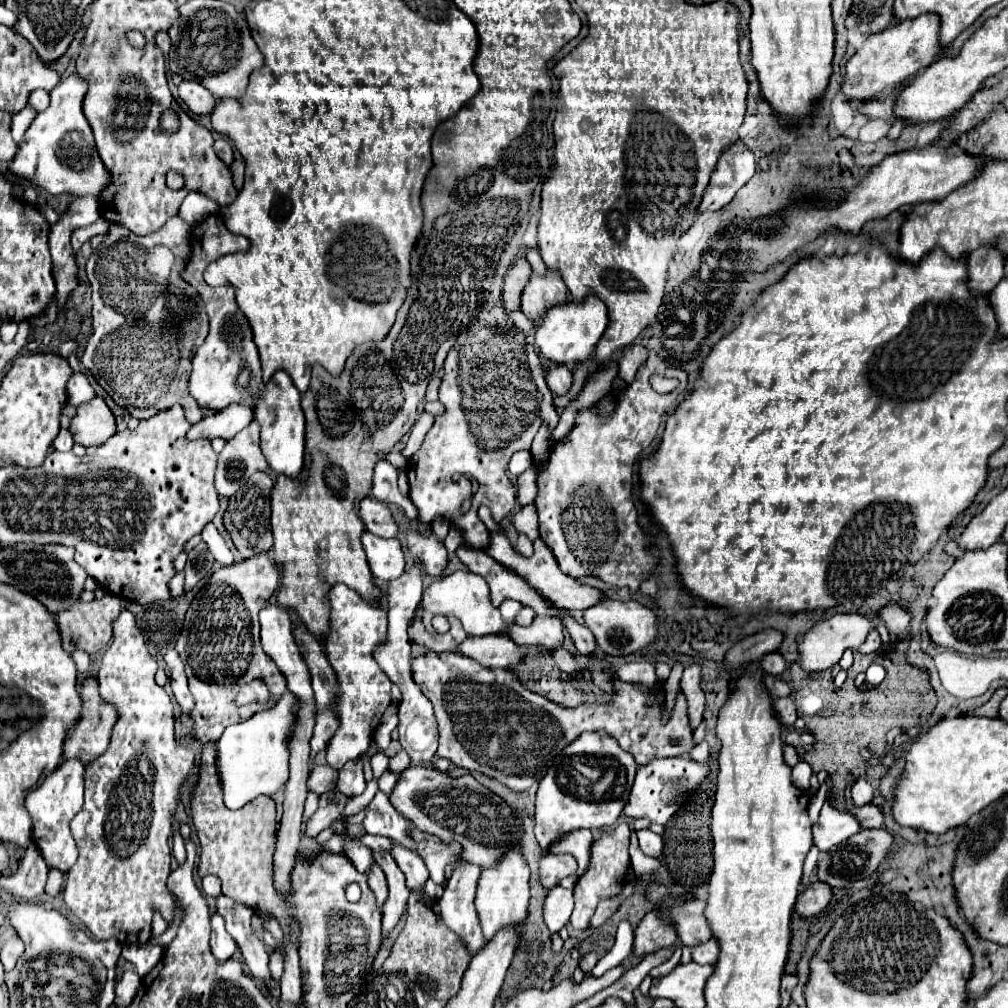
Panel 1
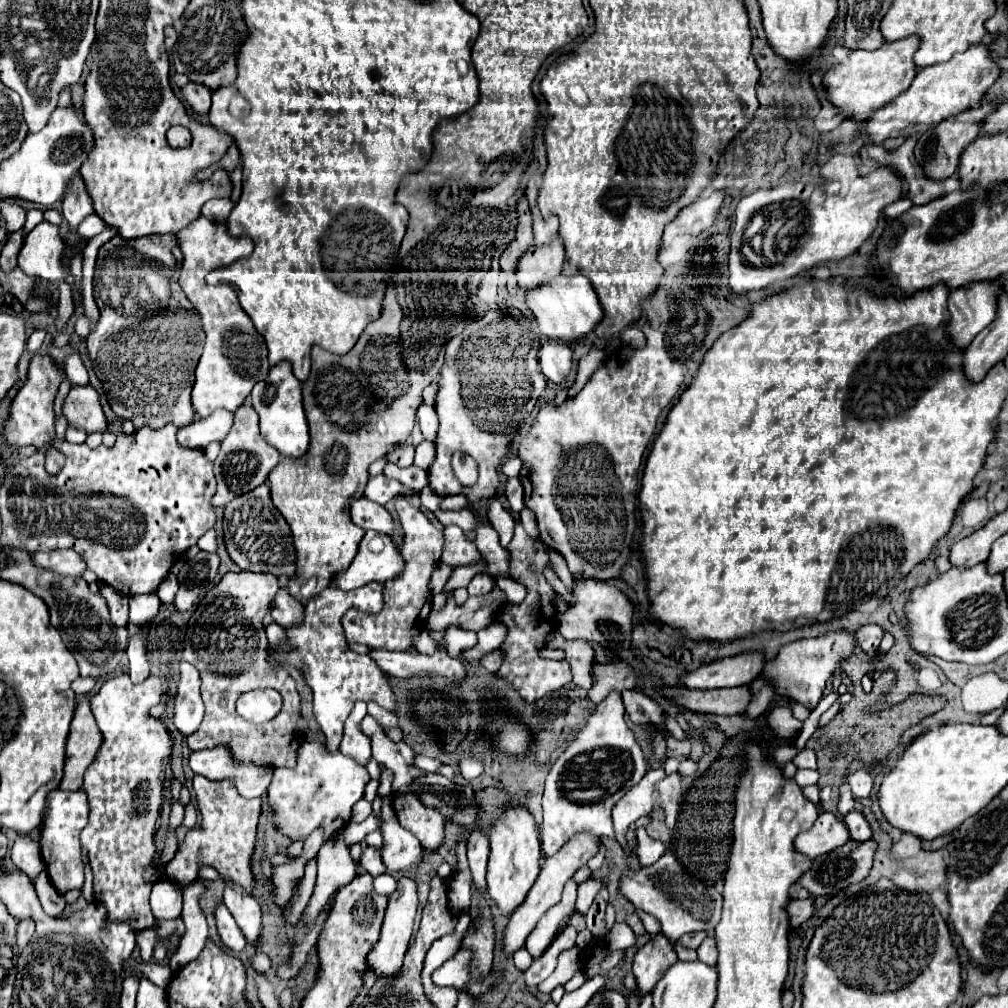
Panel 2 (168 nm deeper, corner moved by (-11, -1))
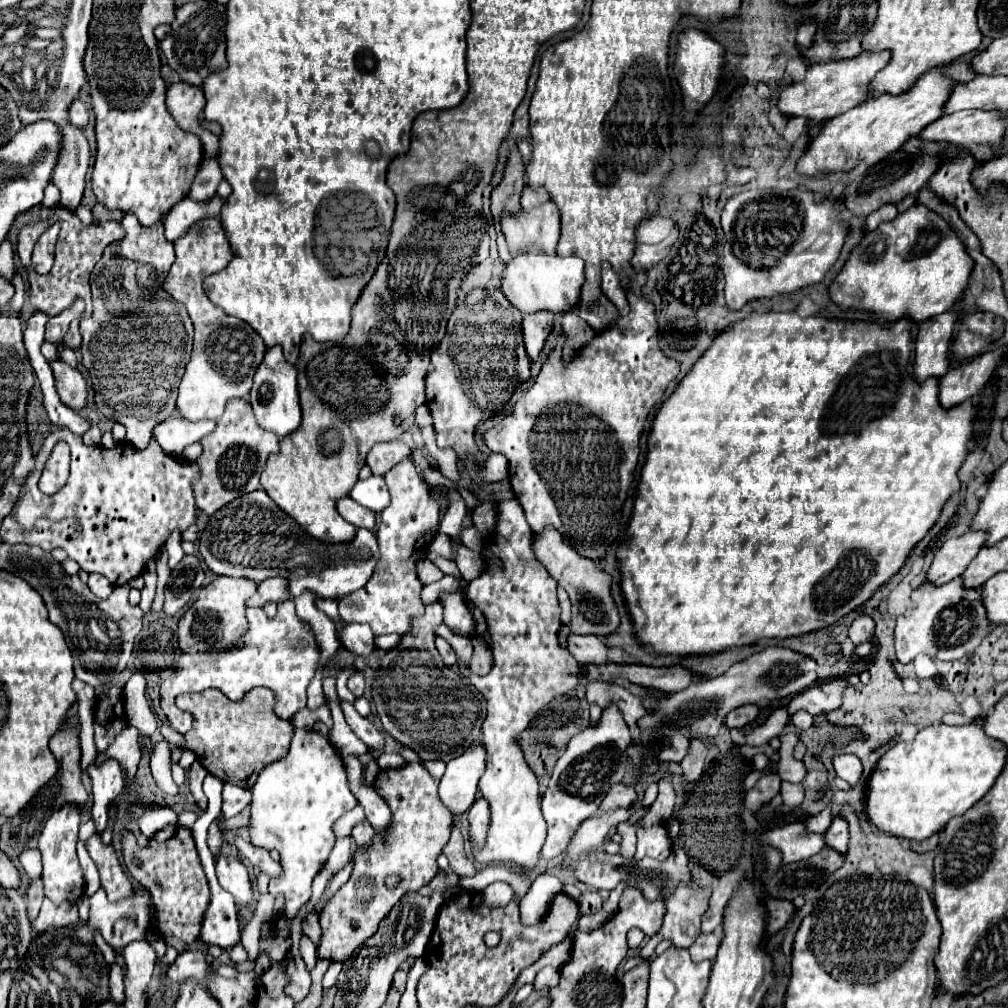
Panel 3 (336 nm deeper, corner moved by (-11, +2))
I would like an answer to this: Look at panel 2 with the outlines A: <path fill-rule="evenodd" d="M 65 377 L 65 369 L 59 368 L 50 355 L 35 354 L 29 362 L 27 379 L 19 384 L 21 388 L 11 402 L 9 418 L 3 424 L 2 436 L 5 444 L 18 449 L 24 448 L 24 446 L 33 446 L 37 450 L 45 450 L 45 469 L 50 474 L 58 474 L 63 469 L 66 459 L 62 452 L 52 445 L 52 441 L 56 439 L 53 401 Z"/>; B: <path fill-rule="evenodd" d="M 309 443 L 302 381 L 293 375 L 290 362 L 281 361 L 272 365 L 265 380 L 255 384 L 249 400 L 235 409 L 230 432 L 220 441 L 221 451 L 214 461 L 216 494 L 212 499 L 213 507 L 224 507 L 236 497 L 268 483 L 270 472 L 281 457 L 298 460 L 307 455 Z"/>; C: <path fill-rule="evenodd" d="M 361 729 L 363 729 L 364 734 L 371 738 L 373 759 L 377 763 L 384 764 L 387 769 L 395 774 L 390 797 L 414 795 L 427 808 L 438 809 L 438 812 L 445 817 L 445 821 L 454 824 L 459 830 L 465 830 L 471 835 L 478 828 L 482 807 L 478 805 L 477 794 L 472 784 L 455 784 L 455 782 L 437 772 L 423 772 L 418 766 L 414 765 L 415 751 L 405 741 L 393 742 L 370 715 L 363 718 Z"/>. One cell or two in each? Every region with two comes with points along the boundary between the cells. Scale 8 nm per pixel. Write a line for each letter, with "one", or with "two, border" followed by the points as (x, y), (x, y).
A: one
B: two, border (249, 400), (258, 416), (258, 427), (262, 437), (282, 456)
C: one

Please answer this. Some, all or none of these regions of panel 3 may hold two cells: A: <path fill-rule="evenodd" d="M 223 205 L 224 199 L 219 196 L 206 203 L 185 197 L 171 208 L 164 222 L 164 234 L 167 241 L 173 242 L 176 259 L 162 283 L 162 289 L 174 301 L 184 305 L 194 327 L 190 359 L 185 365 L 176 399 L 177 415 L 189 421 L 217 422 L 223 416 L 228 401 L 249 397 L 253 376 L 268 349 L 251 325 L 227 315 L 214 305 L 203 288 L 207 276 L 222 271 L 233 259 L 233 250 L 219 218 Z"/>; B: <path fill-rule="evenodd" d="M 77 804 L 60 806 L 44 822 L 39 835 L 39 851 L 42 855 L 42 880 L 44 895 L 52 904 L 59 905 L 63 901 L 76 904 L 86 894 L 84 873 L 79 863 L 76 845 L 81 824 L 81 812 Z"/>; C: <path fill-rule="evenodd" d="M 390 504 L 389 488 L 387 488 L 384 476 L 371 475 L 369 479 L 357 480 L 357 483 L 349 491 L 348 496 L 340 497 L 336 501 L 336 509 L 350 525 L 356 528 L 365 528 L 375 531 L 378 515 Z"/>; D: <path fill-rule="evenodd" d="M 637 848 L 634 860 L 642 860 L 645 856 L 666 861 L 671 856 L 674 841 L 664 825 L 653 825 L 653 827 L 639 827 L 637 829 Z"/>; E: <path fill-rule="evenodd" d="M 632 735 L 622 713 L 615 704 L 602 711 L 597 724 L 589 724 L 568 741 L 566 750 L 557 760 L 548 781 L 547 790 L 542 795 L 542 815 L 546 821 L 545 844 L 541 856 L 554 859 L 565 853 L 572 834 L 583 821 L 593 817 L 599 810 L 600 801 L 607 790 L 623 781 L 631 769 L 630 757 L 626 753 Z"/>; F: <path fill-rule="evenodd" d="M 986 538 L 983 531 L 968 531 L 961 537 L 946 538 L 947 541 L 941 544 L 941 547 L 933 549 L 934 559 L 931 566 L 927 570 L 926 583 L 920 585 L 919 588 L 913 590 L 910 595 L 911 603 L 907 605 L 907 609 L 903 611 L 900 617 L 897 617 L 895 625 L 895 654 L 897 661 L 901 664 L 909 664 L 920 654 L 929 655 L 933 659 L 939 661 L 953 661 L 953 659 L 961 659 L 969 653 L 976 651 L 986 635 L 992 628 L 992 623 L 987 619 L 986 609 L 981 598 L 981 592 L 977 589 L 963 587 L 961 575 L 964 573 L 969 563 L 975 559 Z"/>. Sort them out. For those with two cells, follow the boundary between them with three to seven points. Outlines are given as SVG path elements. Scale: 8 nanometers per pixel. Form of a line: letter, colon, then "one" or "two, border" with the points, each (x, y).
A: two, border (218, 218), (204, 217), (195, 222), (182, 236), (173, 242)
B: one
C: two, border (348, 496), (363, 506), (377, 515)
D: one
E: one
F: two, border (959, 576), (940, 585), (926, 582)

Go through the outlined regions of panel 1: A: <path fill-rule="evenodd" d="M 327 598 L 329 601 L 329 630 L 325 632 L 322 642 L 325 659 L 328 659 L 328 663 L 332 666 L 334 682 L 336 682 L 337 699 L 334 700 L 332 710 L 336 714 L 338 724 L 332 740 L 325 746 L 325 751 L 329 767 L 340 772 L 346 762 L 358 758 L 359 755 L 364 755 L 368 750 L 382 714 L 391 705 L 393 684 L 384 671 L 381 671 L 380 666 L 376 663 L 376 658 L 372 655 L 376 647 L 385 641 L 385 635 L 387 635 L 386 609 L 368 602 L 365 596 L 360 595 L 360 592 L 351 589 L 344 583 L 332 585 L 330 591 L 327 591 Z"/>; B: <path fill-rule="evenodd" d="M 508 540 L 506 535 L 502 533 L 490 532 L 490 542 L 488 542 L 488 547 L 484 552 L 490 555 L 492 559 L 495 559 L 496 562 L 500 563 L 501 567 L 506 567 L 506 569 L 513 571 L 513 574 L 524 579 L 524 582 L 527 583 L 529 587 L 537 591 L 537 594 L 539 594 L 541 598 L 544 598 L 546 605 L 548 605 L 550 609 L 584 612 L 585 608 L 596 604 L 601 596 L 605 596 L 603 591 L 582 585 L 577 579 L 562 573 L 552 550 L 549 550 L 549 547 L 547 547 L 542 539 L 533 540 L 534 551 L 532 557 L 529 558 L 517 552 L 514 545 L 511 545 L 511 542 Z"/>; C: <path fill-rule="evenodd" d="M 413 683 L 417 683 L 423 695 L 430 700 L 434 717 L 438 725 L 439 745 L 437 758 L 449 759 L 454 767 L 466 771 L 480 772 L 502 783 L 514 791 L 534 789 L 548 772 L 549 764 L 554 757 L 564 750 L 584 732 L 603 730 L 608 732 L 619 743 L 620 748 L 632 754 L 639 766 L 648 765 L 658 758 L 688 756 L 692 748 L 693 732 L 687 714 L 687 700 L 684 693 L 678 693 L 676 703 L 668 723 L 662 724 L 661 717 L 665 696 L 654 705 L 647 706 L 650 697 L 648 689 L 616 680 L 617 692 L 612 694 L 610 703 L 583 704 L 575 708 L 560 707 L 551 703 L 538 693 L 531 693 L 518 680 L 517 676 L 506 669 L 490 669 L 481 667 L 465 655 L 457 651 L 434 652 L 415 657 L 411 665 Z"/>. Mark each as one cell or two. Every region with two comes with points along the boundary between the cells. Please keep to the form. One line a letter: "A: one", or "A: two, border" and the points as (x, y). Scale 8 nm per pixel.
A: one
B: one
C: one

